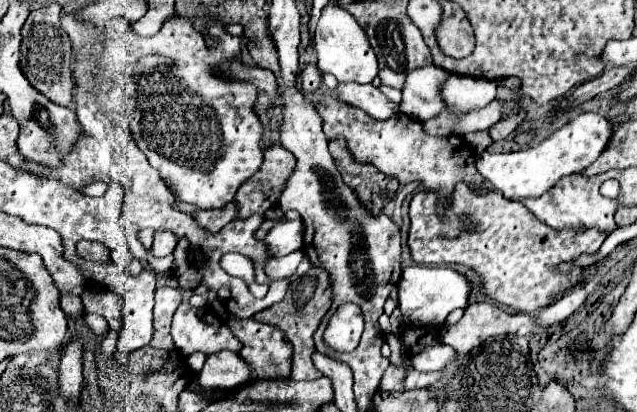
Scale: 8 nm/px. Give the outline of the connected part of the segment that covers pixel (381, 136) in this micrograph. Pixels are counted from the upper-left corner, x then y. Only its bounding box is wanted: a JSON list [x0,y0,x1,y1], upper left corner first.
[318,97,486,215]

